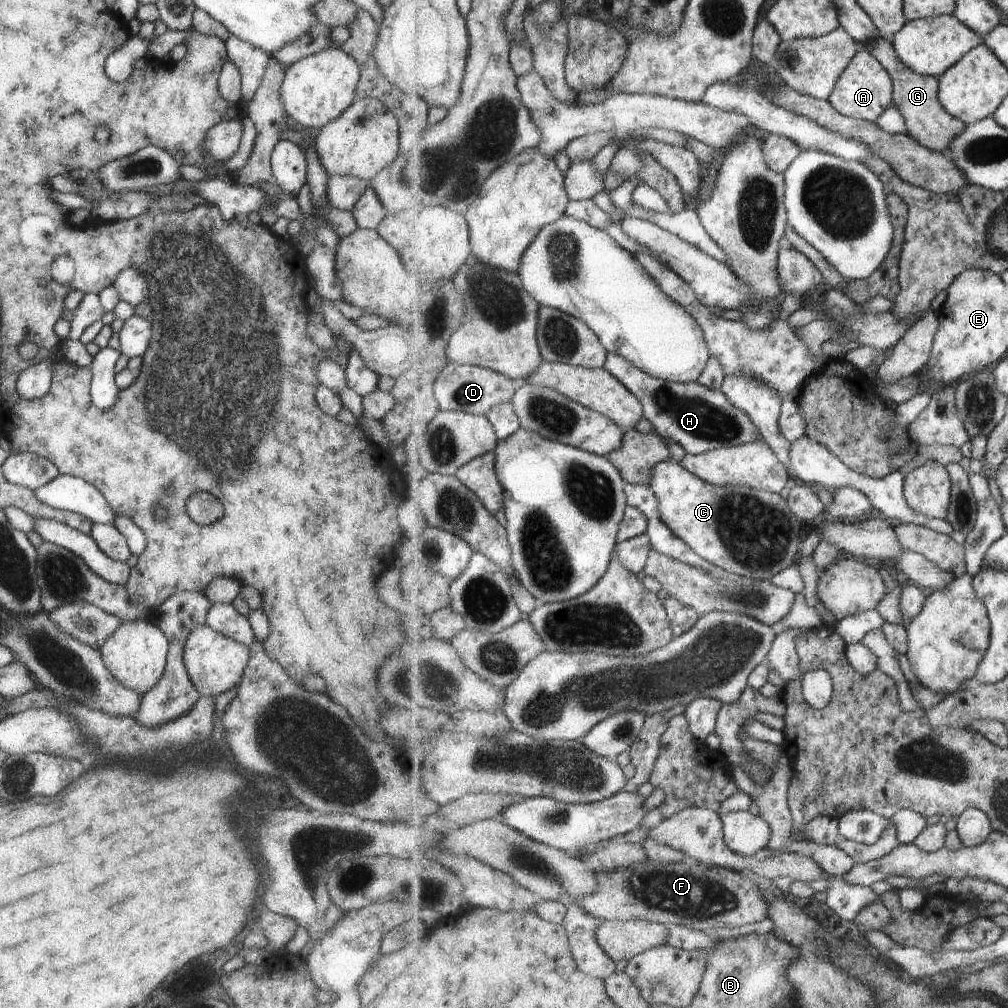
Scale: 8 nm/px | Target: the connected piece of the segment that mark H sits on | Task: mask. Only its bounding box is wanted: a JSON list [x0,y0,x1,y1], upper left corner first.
[605,353,762,455]

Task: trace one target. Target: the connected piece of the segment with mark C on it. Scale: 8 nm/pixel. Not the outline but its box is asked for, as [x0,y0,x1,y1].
[649,460,801,581]

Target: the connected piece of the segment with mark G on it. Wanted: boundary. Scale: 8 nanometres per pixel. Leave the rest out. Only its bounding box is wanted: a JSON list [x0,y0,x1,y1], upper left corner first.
[865,38,965,154]

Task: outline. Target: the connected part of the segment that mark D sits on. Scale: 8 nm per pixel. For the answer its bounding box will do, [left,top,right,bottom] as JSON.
[434,363,520,416]

